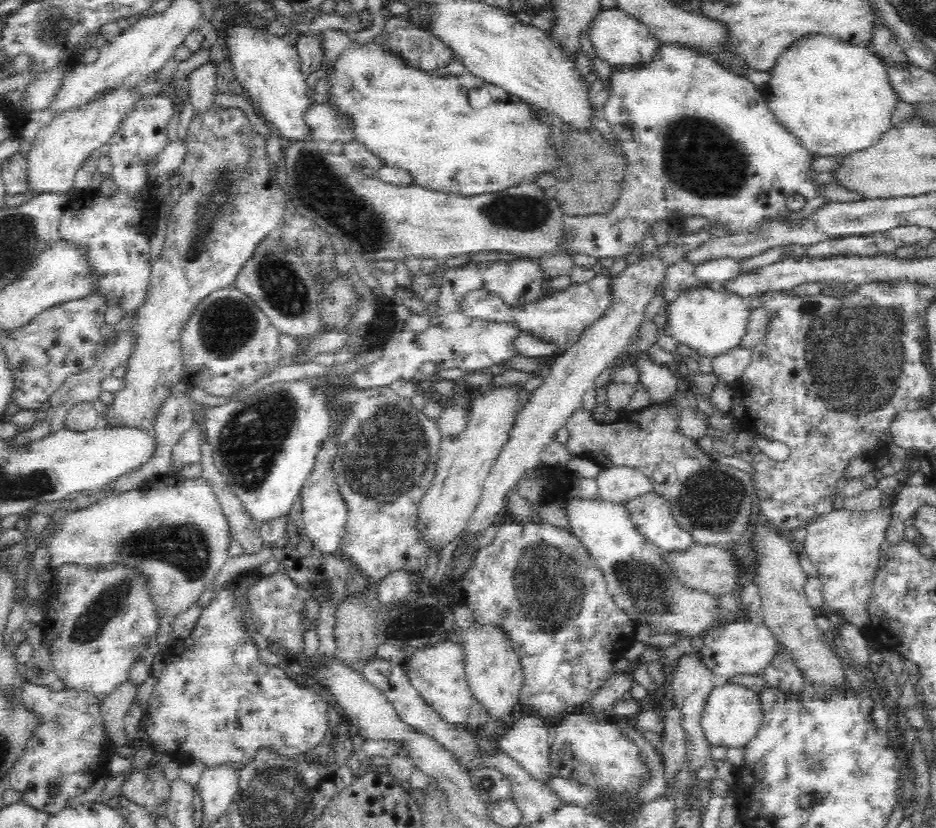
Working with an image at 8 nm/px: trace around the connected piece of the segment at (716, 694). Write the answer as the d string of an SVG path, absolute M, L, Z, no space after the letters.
M727 683L715 686L708 695L701 718L701 727L711 746L725 748L743 748L759 731L763 722L763 705L759 701L759 693L750 687Z

